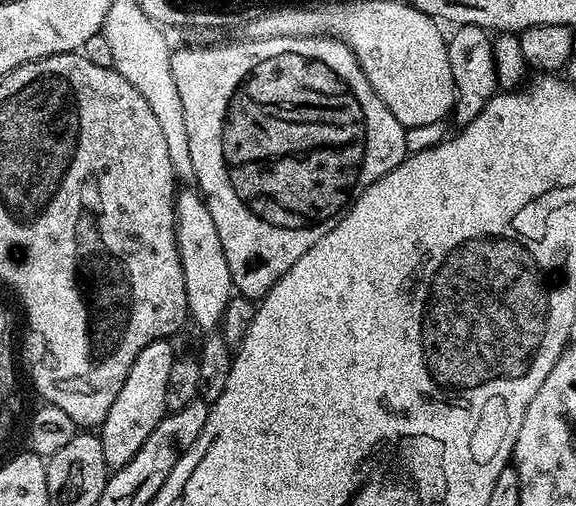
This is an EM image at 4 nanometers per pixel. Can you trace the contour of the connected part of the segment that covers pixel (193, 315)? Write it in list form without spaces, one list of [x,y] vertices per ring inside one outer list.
[[[193,187],[186,188],[174,197],[174,229],[180,254],[180,264],[184,270],[184,290],[187,313],[191,321],[204,332],[202,344],[196,359],[199,369],[198,397],[206,404],[214,404],[228,382],[233,353],[221,331],[223,312],[235,291],[228,270],[228,258],[224,258],[224,246],[220,246],[220,234],[216,234],[216,222],[208,214],[206,201],[201,192]]]

